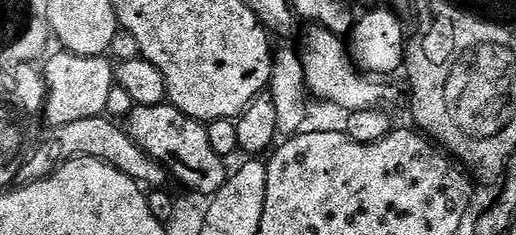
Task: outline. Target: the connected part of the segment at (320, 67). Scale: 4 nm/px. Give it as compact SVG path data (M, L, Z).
M318 25L307 28L301 35L303 44L298 44L297 50L299 59L303 62L307 90L314 98L316 95L317 98L324 99L335 107L344 107L344 112L350 113L378 108L386 99L394 97L394 89L386 87L383 84L386 82L356 68L351 60L348 44L340 36Z

